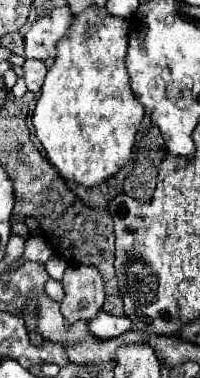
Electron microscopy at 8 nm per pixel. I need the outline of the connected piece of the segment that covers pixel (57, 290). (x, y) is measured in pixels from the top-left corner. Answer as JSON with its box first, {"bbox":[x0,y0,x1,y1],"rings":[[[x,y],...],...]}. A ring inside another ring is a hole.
{"bbox":[45,279,63,301],"rings":[[[47,279],[47,283],[45,283],[45,293],[51,297],[51,299],[57,299],[57,301],[61,301],[63,299],[63,287],[61,287],[61,283],[57,281],[57,279]]]}

